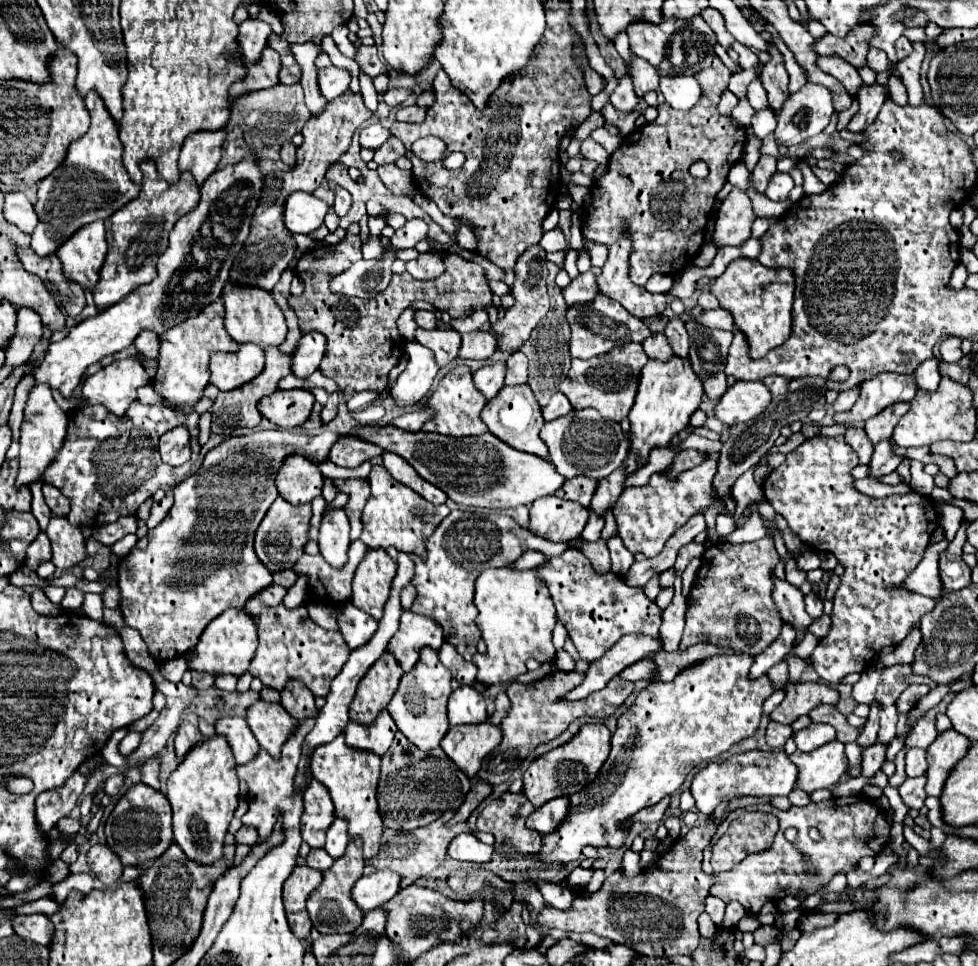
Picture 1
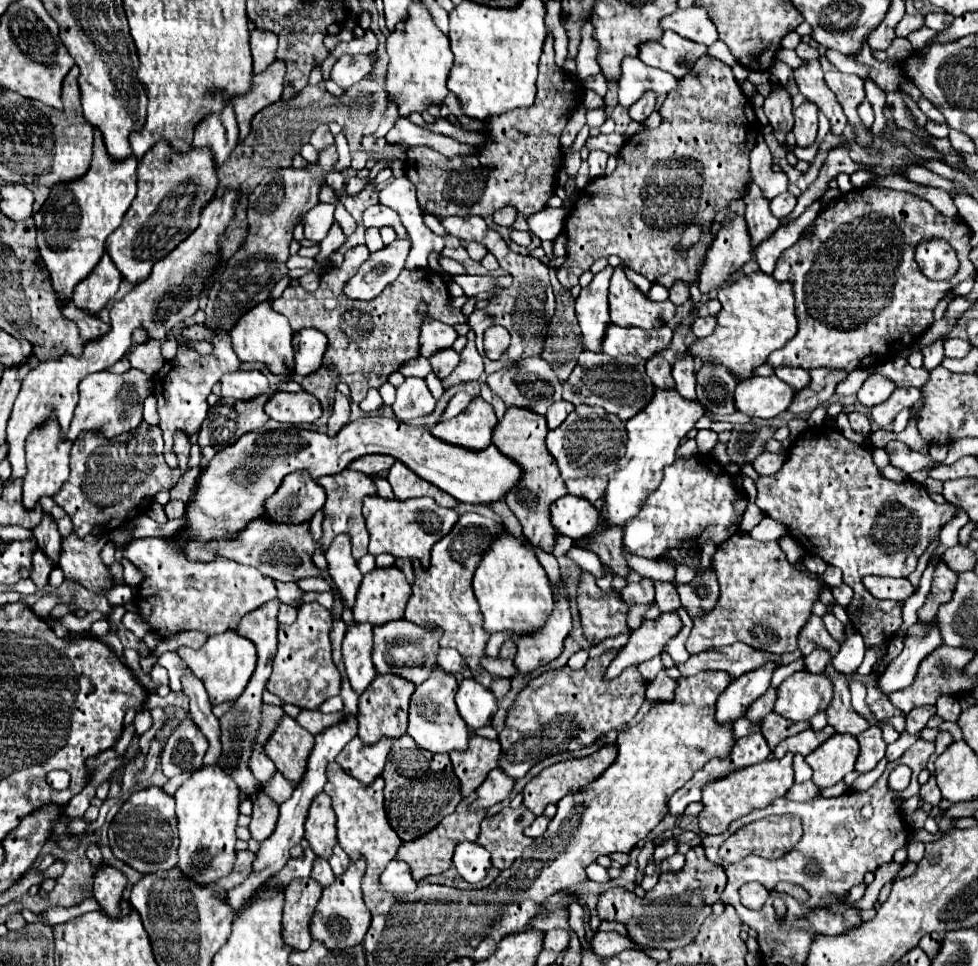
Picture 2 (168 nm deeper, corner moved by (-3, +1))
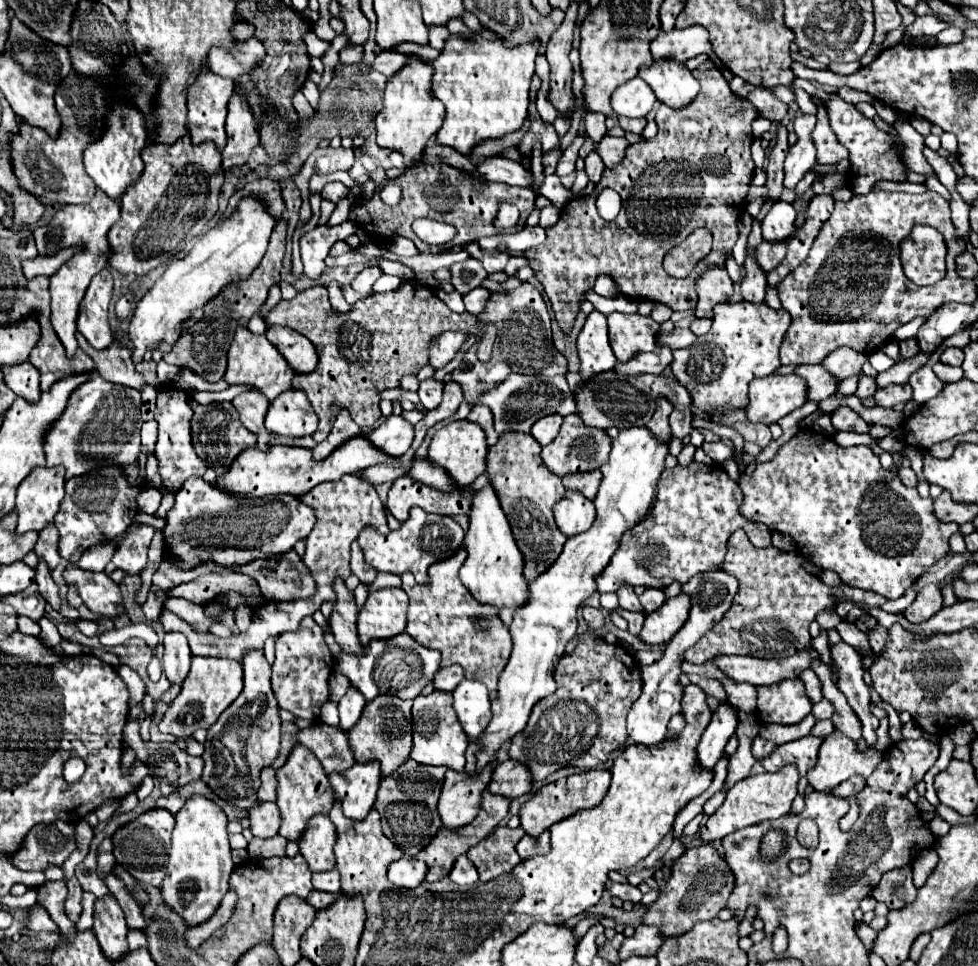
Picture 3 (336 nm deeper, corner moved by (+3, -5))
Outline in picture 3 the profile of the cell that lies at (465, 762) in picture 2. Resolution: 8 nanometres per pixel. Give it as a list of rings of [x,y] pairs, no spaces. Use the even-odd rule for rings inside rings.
[[[487,765],[485,771],[479,771],[475,775],[447,769],[445,781],[443,781],[443,793],[437,807],[443,827],[449,827],[449,829],[463,827],[477,815],[481,805],[481,793],[489,785],[491,771],[493,771],[493,765]]]

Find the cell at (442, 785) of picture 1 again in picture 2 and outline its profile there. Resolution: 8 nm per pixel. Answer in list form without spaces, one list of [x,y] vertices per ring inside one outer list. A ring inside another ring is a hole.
[[[409,735],[393,741],[387,765],[383,771],[385,779],[385,811],[391,827],[403,841],[415,841],[423,833],[429,833],[439,821],[455,811],[461,803],[459,779],[453,773],[449,755],[433,755],[419,749]]]

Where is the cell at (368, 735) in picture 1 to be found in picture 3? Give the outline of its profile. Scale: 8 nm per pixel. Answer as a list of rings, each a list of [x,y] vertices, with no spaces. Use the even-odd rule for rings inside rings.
[[[377,761],[355,763],[347,771],[331,773],[327,777],[337,795],[341,795],[345,815],[363,819],[371,811],[381,781],[381,767]]]

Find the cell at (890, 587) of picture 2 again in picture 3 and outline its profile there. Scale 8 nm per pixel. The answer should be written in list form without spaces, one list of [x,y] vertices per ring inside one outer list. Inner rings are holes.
[[[735,531],[727,543],[727,555],[719,567],[727,575],[733,575],[739,581],[739,591],[733,599],[731,609],[725,617],[709,631],[707,637],[701,637],[699,643],[685,651],[685,661],[701,665],[715,655],[751,655],[751,657],[789,657],[797,651],[803,651],[809,643],[809,623],[819,611],[829,605],[835,605],[839,599],[861,601],[869,611],[871,607],[881,607],[887,599],[873,591],[863,591],[851,585],[827,587],[817,575],[807,573],[801,567],[799,553],[779,551],[775,547],[759,549],[755,547],[745,531]]]

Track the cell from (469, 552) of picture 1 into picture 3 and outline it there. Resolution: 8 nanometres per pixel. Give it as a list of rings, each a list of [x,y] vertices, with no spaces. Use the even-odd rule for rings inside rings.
[[[465,545],[449,559],[437,561],[429,567],[429,583],[421,585],[407,571],[401,575],[403,591],[409,595],[409,613],[407,613],[407,633],[415,637],[423,647],[441,651],[441,667],[459,663],[467,679],[475,679],[487,685],[489,699],[497,699],[497,681],[503,671],[509,653],[511,653],[511,635],[509,629],[501,623],[497,611],[477,603],[473,595],[459,581],[459,569],[465,561]]]

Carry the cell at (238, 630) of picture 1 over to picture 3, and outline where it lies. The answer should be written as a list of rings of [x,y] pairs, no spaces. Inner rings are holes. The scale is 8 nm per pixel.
[[[193,657],[191,671],[183,681],[181,693],[169,705],[163,721],[159,723],[161,733],[173,733],[179,739],[191,735],[199,727],[209,729],[221,711],[225,711],[241,693],[243,689],[243,663],[233,659],[219,659],[219,657]]]

